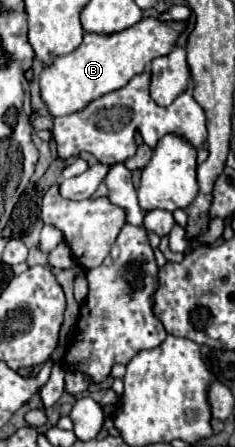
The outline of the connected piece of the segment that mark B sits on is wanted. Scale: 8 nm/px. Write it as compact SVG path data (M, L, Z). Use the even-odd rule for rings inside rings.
M143 18L135 26L111 36L85 34L83 42L71 54L57 56L49 66L43 66L39 88L45 108L53 118L69 116L81 112L91 100L123 88L135 74L147 70L153 58L171 52L183 28L185 22L163 24L157 18Z

